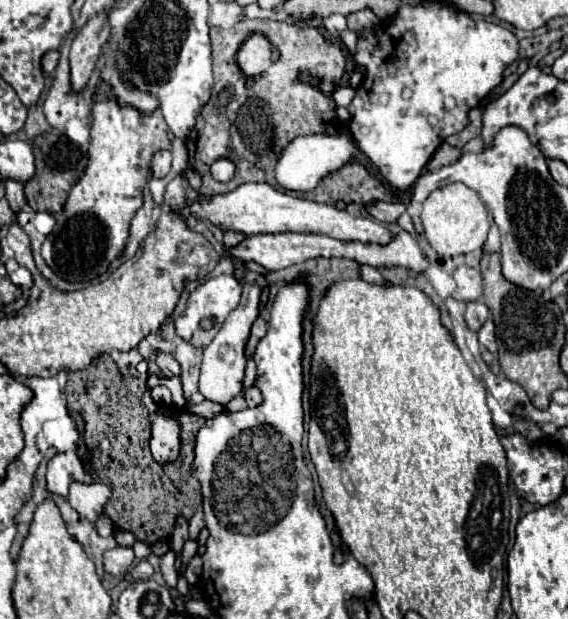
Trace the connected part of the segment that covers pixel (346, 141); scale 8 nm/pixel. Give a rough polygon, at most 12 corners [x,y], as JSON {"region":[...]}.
{"region":[[345,130],[293,138],[275,166],[285,190],[311,192],[355,160]]}

